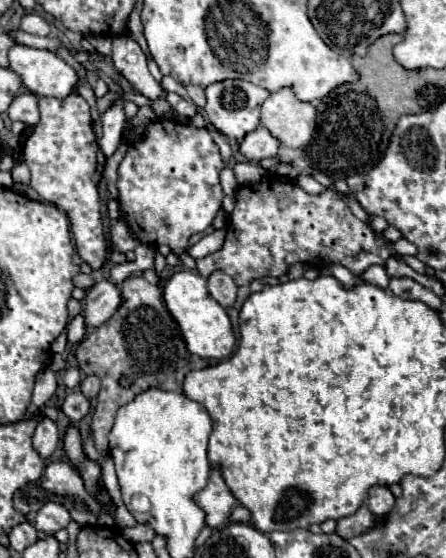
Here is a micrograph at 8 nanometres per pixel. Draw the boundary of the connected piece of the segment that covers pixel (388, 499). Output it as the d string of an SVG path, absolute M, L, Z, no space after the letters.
M374 487L370 489L366 505L376 517L386 517L394 509L394 495L388 487Z

